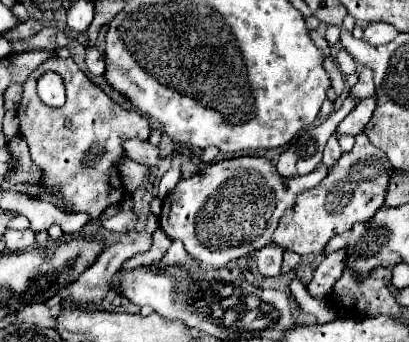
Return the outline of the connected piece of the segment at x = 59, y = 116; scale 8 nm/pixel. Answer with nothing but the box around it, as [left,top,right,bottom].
[16,57,150,219]

